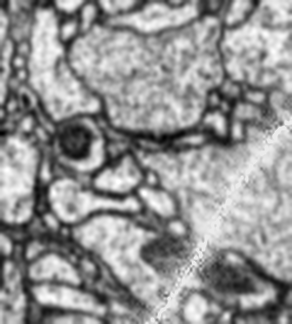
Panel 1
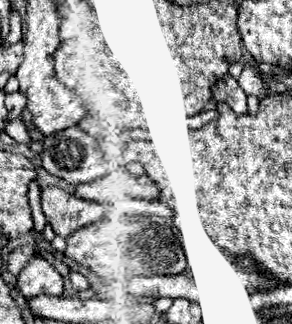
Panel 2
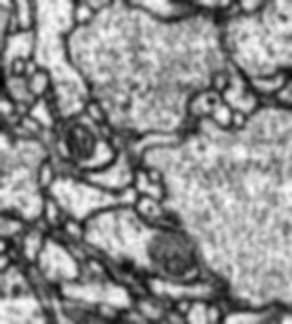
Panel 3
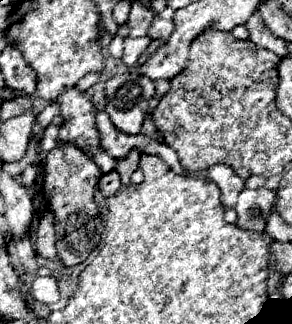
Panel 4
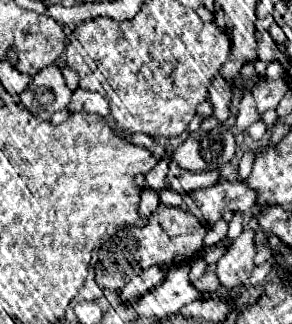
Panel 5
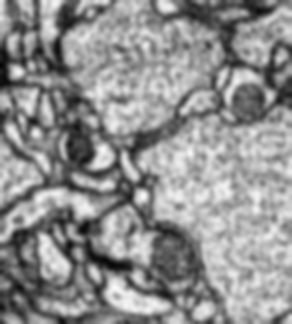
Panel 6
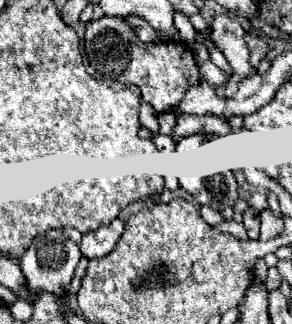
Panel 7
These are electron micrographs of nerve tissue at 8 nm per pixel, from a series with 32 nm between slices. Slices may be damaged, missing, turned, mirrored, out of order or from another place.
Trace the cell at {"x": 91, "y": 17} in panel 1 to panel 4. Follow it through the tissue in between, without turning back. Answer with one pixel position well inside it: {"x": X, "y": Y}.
{"x": 259, "y": 34}

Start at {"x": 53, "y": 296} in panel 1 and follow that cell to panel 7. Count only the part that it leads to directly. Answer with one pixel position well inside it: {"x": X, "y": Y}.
{"x": 157, "y": 10}

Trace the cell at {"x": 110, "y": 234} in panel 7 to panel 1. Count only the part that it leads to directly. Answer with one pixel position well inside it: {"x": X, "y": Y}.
{"x": 213, "y": 121}

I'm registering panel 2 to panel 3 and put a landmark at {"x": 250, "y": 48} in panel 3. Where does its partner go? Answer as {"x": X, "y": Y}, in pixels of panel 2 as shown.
{"x": 263, "y": 33}

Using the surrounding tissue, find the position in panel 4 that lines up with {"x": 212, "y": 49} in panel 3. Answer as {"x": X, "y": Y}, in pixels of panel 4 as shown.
{"x": 277, "y": 159}

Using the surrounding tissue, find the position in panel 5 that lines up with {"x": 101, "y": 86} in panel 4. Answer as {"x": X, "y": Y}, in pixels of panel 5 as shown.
{"x": 233, "y": 161}

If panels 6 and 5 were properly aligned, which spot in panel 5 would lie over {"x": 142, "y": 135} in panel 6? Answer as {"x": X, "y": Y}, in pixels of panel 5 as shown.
{"x": 149, "y": 135}

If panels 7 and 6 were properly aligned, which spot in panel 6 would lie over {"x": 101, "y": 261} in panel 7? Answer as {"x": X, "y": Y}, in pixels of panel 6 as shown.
{"x": 200, "y": 85}

